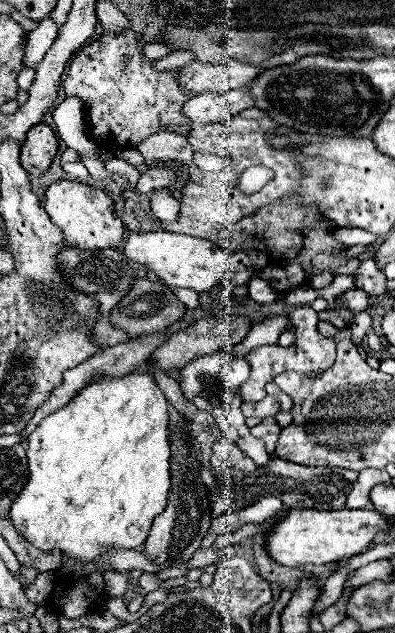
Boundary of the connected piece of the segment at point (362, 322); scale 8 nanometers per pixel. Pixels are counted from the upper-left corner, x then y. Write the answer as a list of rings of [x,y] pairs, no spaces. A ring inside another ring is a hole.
[[[368,310],[355,315],[355,320],[351,325],[351,340],[353,343],[362,343],[367,331],[371,328],[372,318]]]

